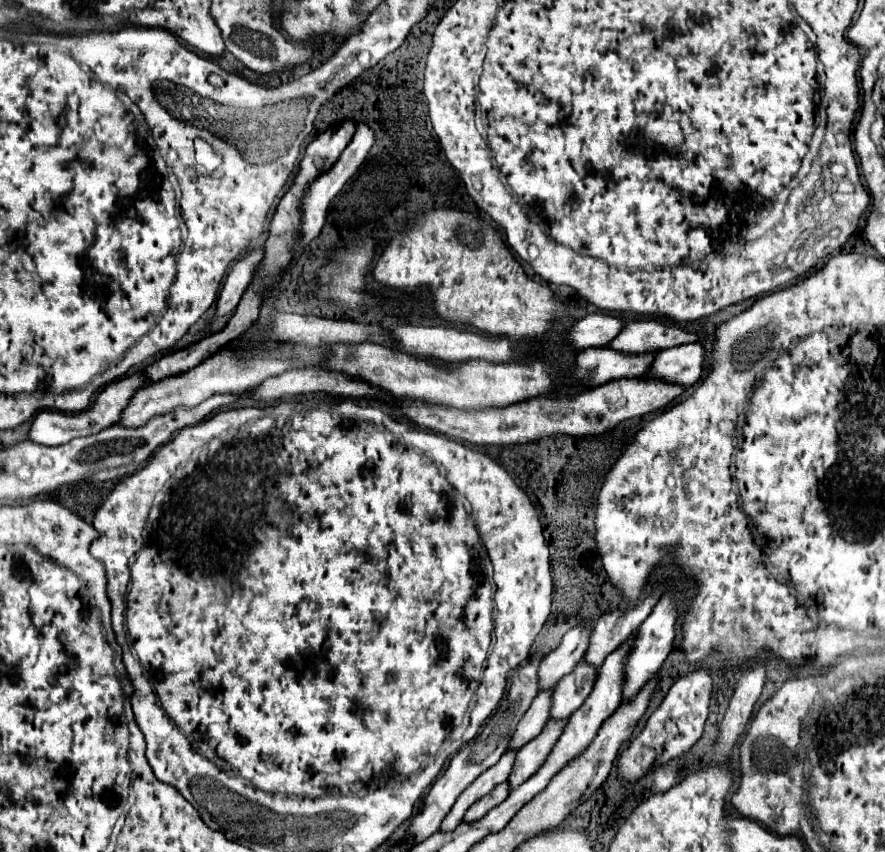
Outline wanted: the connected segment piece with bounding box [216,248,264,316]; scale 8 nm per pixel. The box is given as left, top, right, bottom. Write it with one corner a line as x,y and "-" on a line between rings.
256,248
232,268
232,272
228,274
228,278
226,278
226,282
224,282
222,290
220,290
218,302
216,302
216,314
218,316
226,316
226,314
236,310
242,294
246,292
248,284
252,282
254,268
262,260
262,256
264,256
264,250

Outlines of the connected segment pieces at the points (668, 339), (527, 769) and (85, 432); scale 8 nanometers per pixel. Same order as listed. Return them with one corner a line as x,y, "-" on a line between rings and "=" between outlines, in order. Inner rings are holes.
640,320
640,322
624,324
620,334
608,344
608,348
624,354
644,354
644,352
660,352
666,348
696,342
696,338
698,338
696,334
678,330
672,324
=
550,720
542,734
536,736
532,742
528,742
518,754
516,754
516,762
512,766
512,772
508,776
508,784
510,784
510,790
518,788
520,784
524,784
542,764
544,764
544,758
550,754
550,750
554,748
562,728
564,728
566,720
=
134,374
134,376
126,376
126,378
120,378
112,384
108,384
94,400
92,406
88,406
86,410
82,412
74,412
74,414
64,414
64,412
50,412
50,410
40,410
36,414
36,418
32,420
32,426
30,426
30,440
36,442
36,444
42,444
42,446
62,446
74,438
84,438
84,436
92,436
112,424
116,424
116,420
120,420
124,408
128,406
132,394
146,386
148,382
144,382
146,376
144,374

